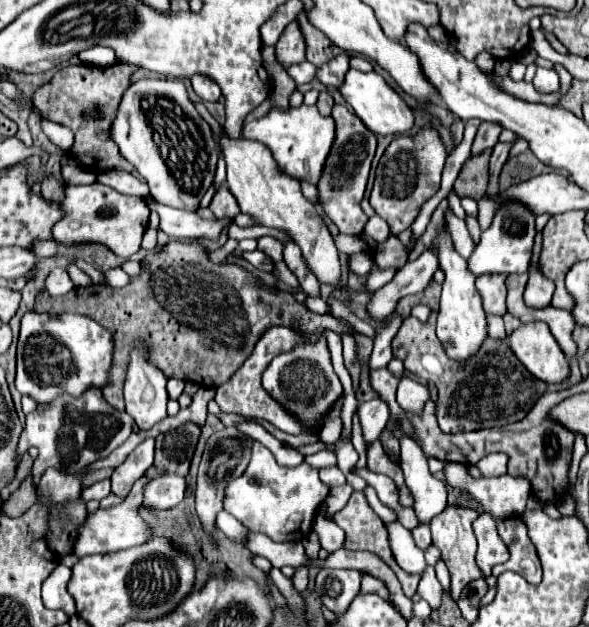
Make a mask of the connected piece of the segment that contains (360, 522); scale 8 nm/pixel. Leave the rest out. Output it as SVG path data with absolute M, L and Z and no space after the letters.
M353 492L353 494L351 494L349 502L347 502L339 512L333 514L333 522L335 522L339 528L343 528L343 532L345 532L345 542L343 542L343 548L345 548L345 550L369 550L369 552L381 556L381 560L383 560L385 564L389 564L391 570L397 574L397 578L399 578L399 582L401 582L401 586L403 586L403 592L405 592L409 598L415 596L417 584L419 584L419 580L421 580L423 574L409 574L409 572L405 572L405 570L399 568L399 564L395 562L393 554L391 554L391 548L389 548L389 534L387 534L387 528L385 528L383 520L381 520L381 518L371 510L371 506L363 500L363 494L361 494L361 492Z

